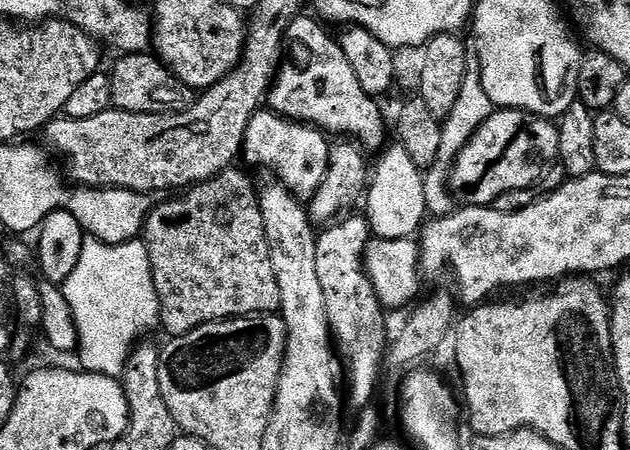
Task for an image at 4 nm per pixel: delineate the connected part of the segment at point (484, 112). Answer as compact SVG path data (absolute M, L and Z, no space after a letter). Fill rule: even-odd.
M469 65L466 79L462 82L458 99L454 102L454 109L450 112L443 123L441 149L438 150L434 166L427 169L423 175L423 194L426 197L427 213L434 218L448 216L455 211L456 201L448 189L449 174L452 172L453 164L458 154L465 148L466 142L470 140L474 133L480 128L482 122L486 121L496 111L495 104L482 86L481 72L477 65Z

